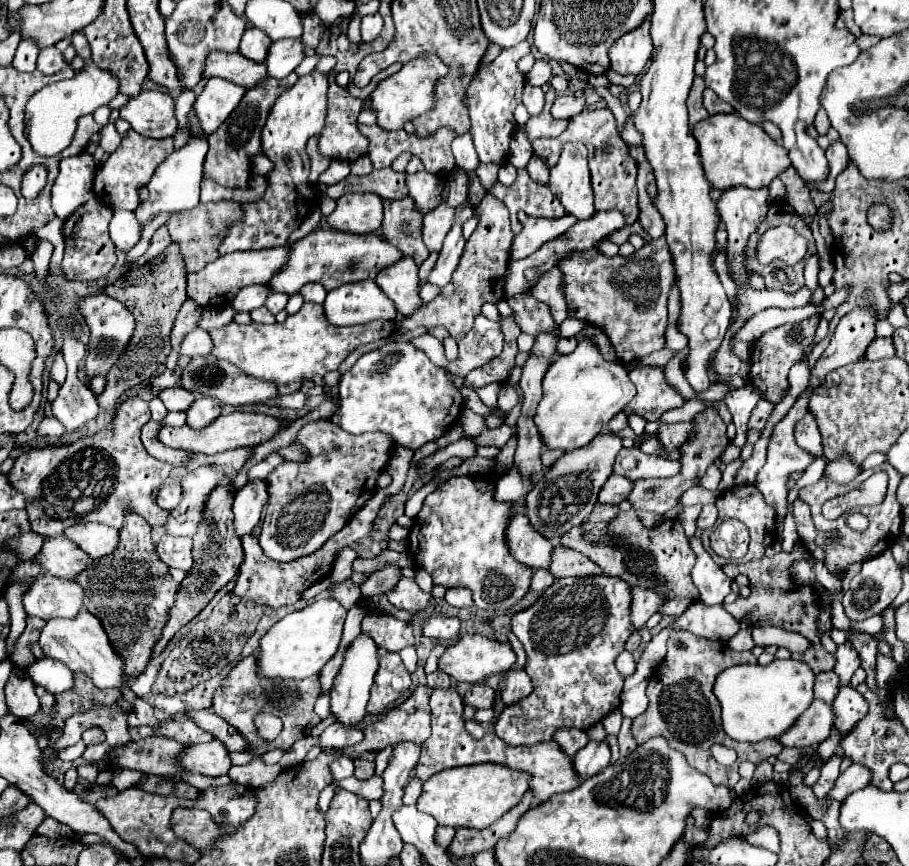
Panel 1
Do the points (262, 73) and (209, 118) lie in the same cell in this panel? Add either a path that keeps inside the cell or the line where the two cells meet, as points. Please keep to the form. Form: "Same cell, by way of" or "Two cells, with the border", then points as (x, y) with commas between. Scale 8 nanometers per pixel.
Two cells, with the border (209, 79), (214, 76), (222, 77), (247, 89)

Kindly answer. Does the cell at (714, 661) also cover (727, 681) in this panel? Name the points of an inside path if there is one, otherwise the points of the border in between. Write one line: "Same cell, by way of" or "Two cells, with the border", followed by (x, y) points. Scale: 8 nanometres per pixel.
Two cells, with the border (757, 663), (756, 665), (740, 664), (732, 666), (718, 674), (715, 681), (713, 691), (721, 706), (722, 728), (729, 736)

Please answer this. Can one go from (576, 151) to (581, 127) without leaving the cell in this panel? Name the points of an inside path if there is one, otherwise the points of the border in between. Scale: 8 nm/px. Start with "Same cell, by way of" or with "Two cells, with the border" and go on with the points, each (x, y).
Two cells, with the border (549, 169), (554, 168), (558, 163), (562, 155), (563, 145), (566, 142), (582, 142), (588, 149), (588, 166), (591, 174), (592, 188)

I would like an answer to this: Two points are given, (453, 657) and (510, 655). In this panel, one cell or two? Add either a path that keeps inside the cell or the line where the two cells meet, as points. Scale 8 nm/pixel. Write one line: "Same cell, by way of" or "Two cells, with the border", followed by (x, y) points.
Same cell, by way of (482, 663)

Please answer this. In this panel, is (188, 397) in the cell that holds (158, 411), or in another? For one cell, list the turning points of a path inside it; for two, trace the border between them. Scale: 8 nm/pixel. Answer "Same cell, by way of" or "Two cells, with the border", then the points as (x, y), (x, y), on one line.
Two cells, with the border (158, 396), (158, 398), (160, 398), (160, 400), (162, 400), (162, 402), (164, 403), (164, 406), (166, 406), (168, 411)

